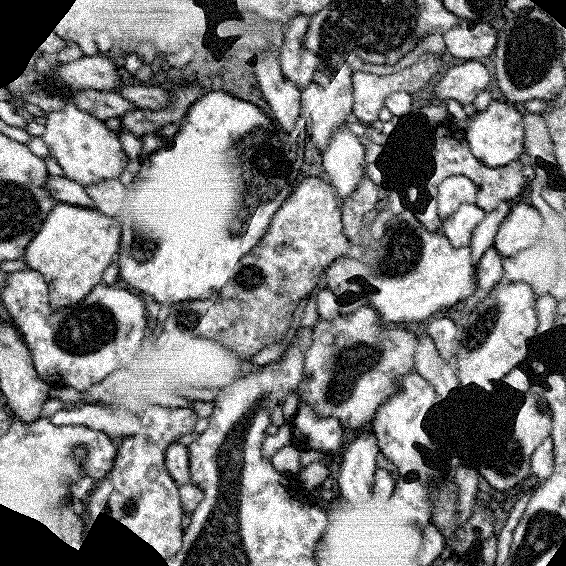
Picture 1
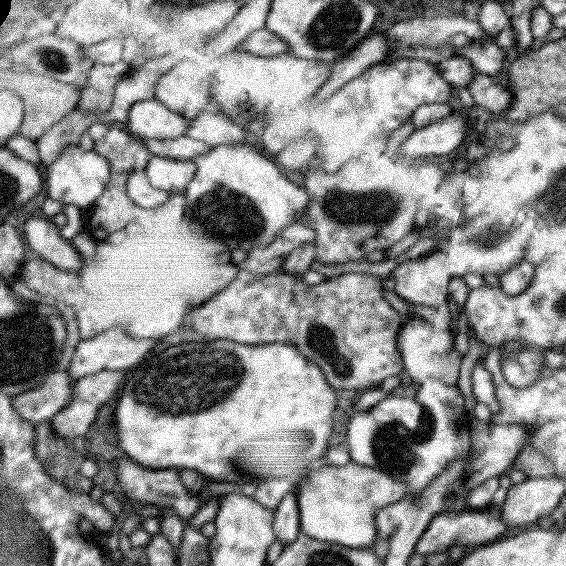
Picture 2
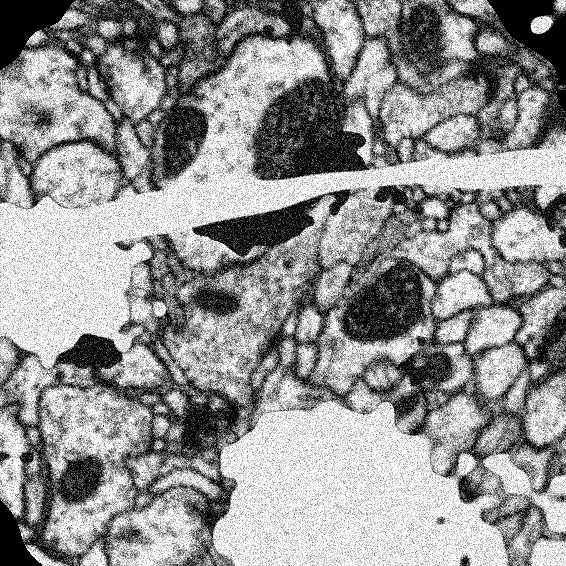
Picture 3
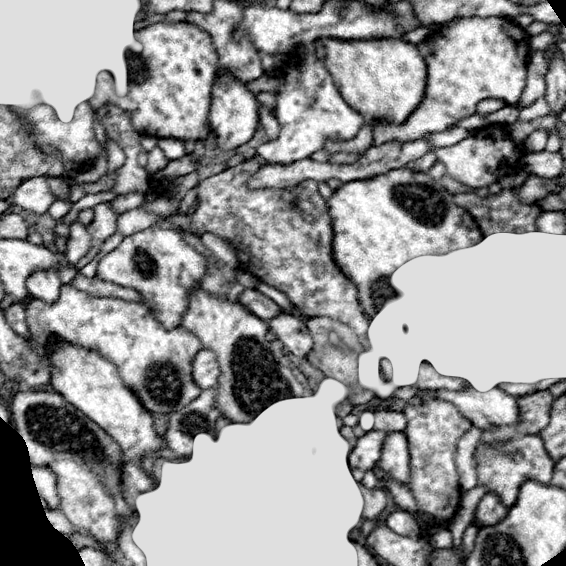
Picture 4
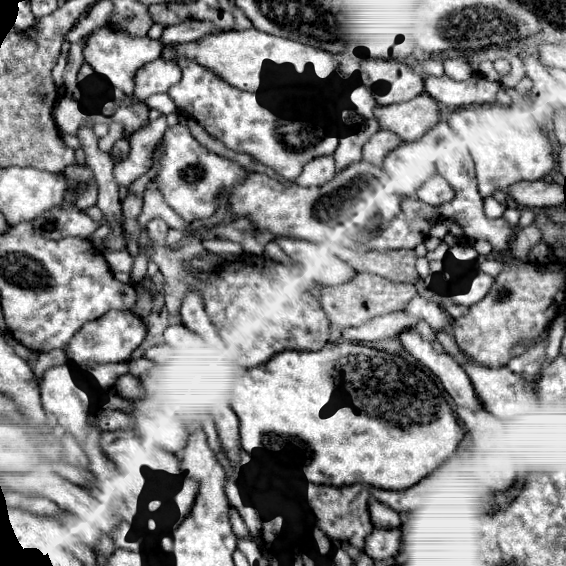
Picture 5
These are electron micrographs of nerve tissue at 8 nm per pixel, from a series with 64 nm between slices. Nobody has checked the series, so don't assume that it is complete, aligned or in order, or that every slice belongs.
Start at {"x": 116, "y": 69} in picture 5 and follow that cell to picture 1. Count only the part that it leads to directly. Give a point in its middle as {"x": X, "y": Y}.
{"x": 359, "y": 457}

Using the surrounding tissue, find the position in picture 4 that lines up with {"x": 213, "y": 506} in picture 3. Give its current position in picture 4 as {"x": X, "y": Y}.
{"x": 83, "y": 187}

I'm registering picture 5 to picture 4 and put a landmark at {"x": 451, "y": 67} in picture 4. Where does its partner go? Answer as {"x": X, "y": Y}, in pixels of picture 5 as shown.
{"x": 190, "y": 551}

